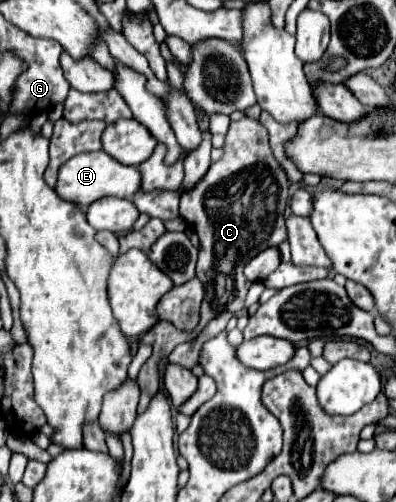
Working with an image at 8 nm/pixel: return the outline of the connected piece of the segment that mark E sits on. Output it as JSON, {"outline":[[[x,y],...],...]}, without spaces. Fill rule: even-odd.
{"outline":[[[93,151],[93,153],[79,153],[71,161],[63,163],[63,167],[59,167],[55,193],[63,201],[71,201],[81,207],[89,207],[93,201],[97,201],[101,197],[109,197],[109,195],[131,199],[135,195],[135,191],[139,189],[139,185],[141,185],[141,175],[135,167],[117,163],[105,151]]]}

